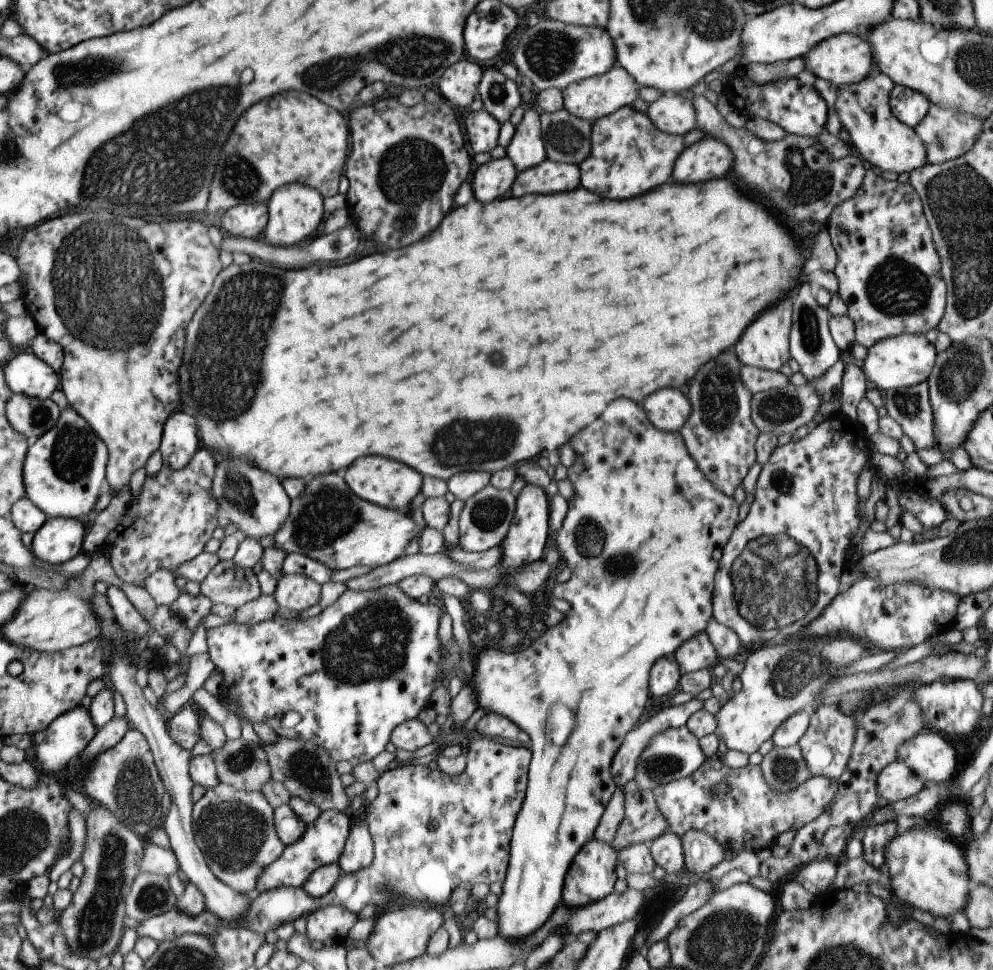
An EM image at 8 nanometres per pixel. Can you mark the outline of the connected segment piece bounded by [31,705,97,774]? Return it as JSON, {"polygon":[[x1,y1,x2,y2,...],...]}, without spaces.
{"polygon":[[76,706,68,712,64,712,58,718,55,718,46,730,41,730,32,737,32,748,36,752,36,762,40,771,46,774,53,774,62,770,72,758,76,758,82,751,92,742,92,738,96,736,97,730,92,716,88,709,84,706]]}

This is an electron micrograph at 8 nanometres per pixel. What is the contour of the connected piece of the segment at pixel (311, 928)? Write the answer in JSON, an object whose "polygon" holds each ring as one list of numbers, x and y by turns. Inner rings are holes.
{"polygon":[[325,906,307,916,306,936,312,942,318,940,324,944,343,944,358,919,359,915,346,910,343,906]]}

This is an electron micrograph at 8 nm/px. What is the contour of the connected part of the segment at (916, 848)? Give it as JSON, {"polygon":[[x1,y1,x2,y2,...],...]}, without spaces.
{"polygon":[[927,826,922,830,908,830,898,834,886,846,885,863,888,866,894,895,913,908,918,908,932,916,951,916,964,912,970,898,970,874,965,854,951,837,939,829]]}

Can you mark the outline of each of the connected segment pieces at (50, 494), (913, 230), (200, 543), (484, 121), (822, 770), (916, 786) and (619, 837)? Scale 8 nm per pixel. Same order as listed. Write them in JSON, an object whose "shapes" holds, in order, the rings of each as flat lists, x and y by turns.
{"shapes":[[[71,407,60,412,52,430,29,445,23,464,25,496,30,498,47,518,79,518,95,509,100,486,106,481,108,446,92,427]],[[874,169,865,170,865,178,863,185,860,186,858,192,854,194,852,198,844,200,840,203,840,206,832,211,832,214,829,216,826,227,829,229,831,236,831,242,834,246,834,250,838,256,838,264,834,268,833,272,838,277,839,287,837,293,840,295,840,298,846,302,847,306,847,315,854,322,856,328,856,343,865,346,867,349,870,349,871,346,874,346,879,340,893,337,901,334,917,334,925,335,928,330,932,328,938,328,939,322,944,316,945,306,947,303,947,284,942,278,940,272,941,262,940,257,936,247,934,246,933,234,924,216,923,206,920,200,920,196,911,183,900,183,896,181,885,180,880,174]],[[201,445,186,468,172,470,170,466,162,464,160,471,154,476,146,476,145,482,134,496,120,524,108,534,103,545,103,551,108,555,110,564,120,580,145,588,145,580,152,576,156,569,170,569,172,572,184,564,194,560,198,554,204,552,206,542,213,537,218,528,218,502,212,494,212,484,217,463,208,448]],[[484,108,472,111,466,118,466,136,472,146,472,153,490,152,498,145,501,124]],[[832,701,826,705,820,704,810,716,808,730,798,744,812,777,826,776,830,780,838,780,848,766,855,739,854,727,857,726,852,715,846,716,844,712,840,712,838,702]],[[902,761,888,764,878,774,876,786,883,803,896,804,915,797,927,783]],[[640,789,625,792,624,820,611,844,615,850,630,844,649,844,665,832,670,832,670,826,657,806,654,792]]]}

